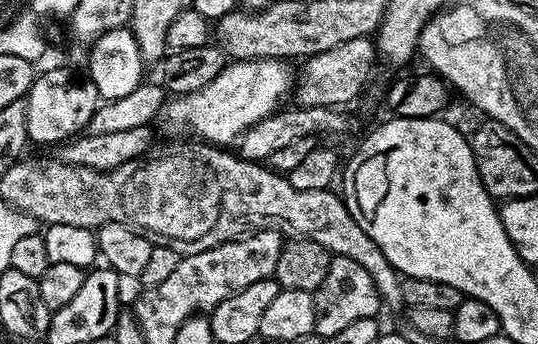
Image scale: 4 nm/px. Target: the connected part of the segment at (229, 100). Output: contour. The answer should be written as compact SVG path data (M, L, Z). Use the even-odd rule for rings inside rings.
M232 60L230 66L224 67L222 74L210 82L210 86L169 99L162 120L172 128L200 132L199 139L204 142L239 141L249 124L262 122L264 116L272 115L281 107L280 99L287 92L289 95L294 80L294 72L288 68L291 67L286 60Z

